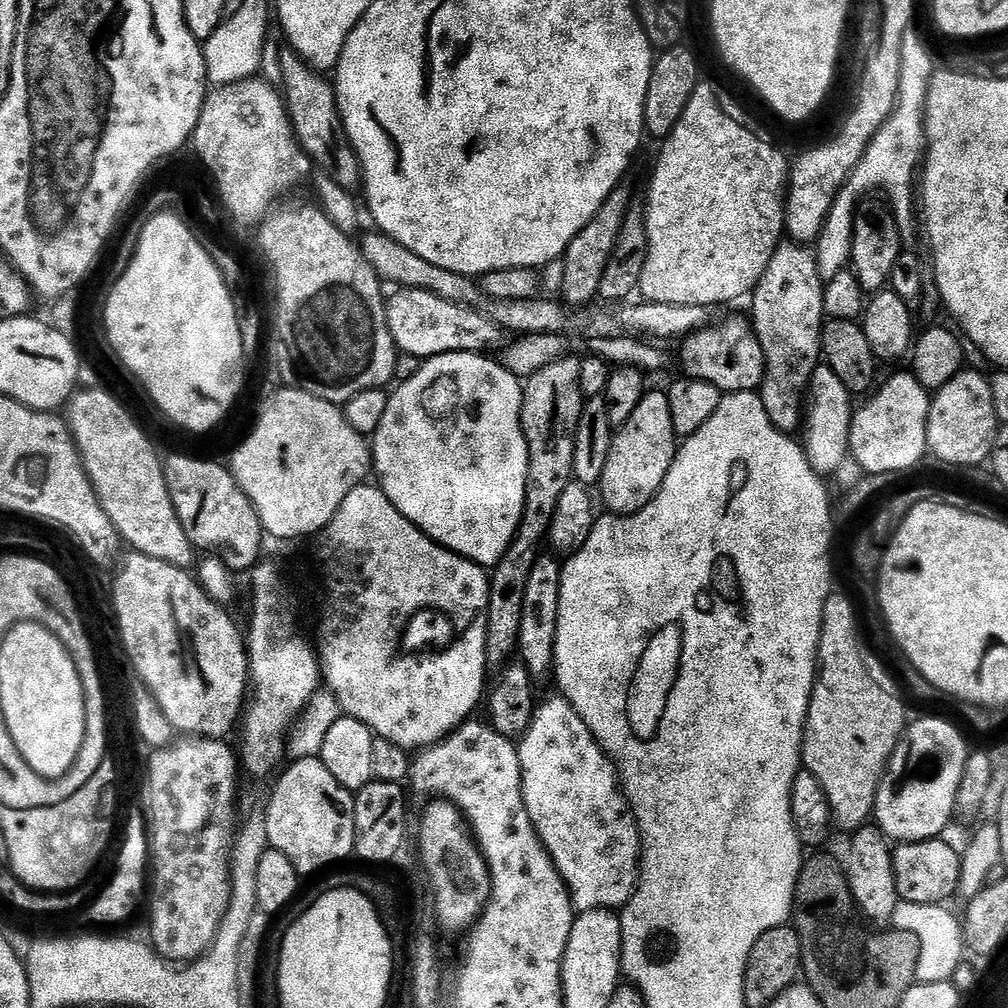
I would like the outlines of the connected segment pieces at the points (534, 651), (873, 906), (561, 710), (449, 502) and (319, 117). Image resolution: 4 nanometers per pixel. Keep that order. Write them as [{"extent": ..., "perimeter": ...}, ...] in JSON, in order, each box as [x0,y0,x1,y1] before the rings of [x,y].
[{"extent":[518,555,562,681],"perimeter":[[[541,555],[538,562],[534,562],[534,570],[530,570],[530,579],[526,582],[526,599],[522,605],[522,634],[520,635],[520,647],[518,649],[519,659],[522,661],[524,668],[532,675],[533,681],[549,679],[550,673],[553,671],[556,663],[556,655],[554,654],[554,646],[556,645],[556,635],[558,634],[558,602],[562,598],[562,567],[559,559],[553,558],[551,555]]]},{"extent":[846,822,901,926],"perimeter":[[[872,822],[855,829],[851,836],[852,841],[848,844],[848,860],[846,859],[846,875],[855,907],[859,909],[862,916],[864,911],[865,921],[876,926],[891,925],[894,910],[901,902],[894,882],[893,845],[884,835],[884,831]]]},{"extent":[518,696,640,913],"perimeter":[[[553,696],[553,700],[545,704],[543,701],[537,707],[530,730],[518,744],[526,814],[530,814],[530,822],[548,857],[568,886],[573,909],[577,913],[603,908],[620,910],[635,894],[636,881],[640,879],[640,828],[620,791],[620,777],[616,775],[615,764],[600,749],[586,722],[578,718],[578,710],[574,710],[563,696]]]},{"extent":[374,352,528,570],"perimeter":[[[451,352],[441,356],[431,356],[423,361],[414,374],[414,378],[399,381],[388,398],[386,414],[382,414],[382,422],[374,437],[374,472],[380,475],[379,487],[394,502],[394,506],[412,523],[418,526],[427,536],[442,547],[456,552],[462,558],[473,560],[485,570],[496,567],[504,557],[514,534],[520,525],[522,510],[526,502],[526,478],[528,477],[528,447],[522,430],[522,402],[524,401],[524,384],[510,370],[500,365],[499,359],[478,352]]]},{"extent":[278,48,363,192],"perimeter":[[[291,48],[279,52],[278,62],[280,68],[278,74],[284,84],[282,95],[285,99],[285,107],[288,109],[289,120],[295,130],[296,140],[309,159],[318,168],[321,167],[320,170],[336,185],[349,192],[355,191],[361,185],[363,172],[360,168],[360,160],[341,122],[333,85],[318,76],[314,72],[316,70],[305,63]]]}]

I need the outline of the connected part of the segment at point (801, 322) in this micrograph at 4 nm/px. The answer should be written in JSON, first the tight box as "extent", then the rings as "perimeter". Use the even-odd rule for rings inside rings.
{"extent":[750,242,826,433],"perimeter":[[[781,242],[776,245],[776,252],[770,258],[770,266],[766,266],[766,274],[758,282],[756,289],[750,294],[753,323],[759,345],[762,346],[765,372],[763,382],[758,390],[760,400],[766,408],[771,424],[780,432],[795,433],[804,420],[806,395],[811,387],[813,372],[822,360],[824,315],[824,285],[826,281],[818,274],[818,262],[815,251],[811,247]]]}

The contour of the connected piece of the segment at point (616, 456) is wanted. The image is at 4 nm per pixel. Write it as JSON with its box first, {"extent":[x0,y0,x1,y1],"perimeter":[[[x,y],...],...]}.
{"extent":[598,391,678,516],"perimeter":[[[645,391],[642,402],[621,428],[615,429],[610,458],[606,458],[606,470],[598,485],[600,496],[609,513],[632,516],[641,512],[658,494],[666,474],[676,457],[678,437],[670,414],[667,391]]]}

